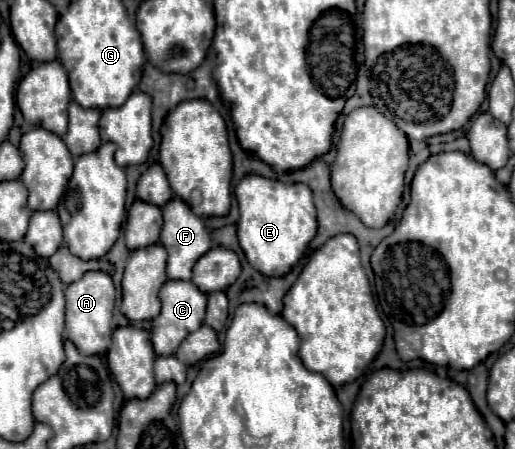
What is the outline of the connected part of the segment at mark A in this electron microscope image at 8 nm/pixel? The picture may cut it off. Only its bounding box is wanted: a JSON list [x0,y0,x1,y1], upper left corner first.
[64,271,114,355]

